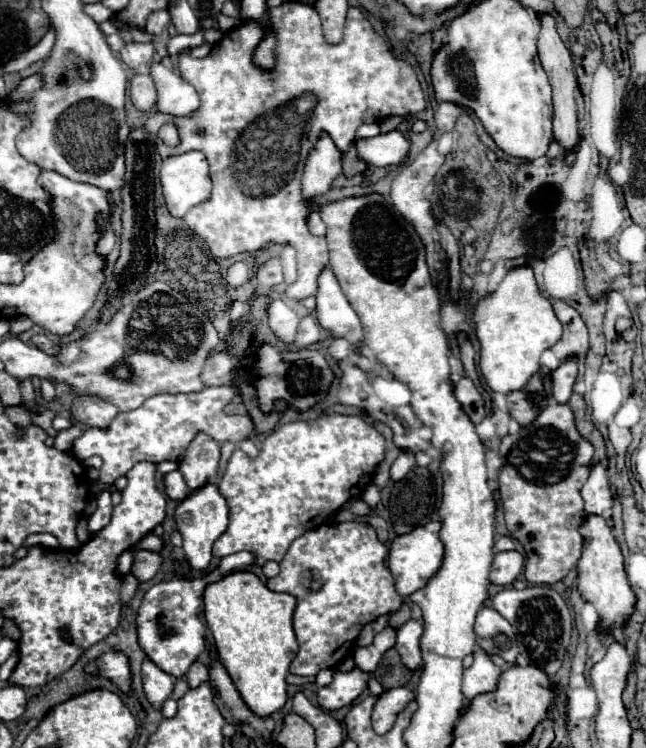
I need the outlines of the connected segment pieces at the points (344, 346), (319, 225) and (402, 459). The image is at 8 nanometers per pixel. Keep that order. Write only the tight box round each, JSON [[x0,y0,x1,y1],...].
[[328,338,350,362],[308,210,326,236],[390,452,414,482]]

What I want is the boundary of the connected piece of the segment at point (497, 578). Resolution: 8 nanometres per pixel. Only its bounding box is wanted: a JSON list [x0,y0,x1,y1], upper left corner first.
[490,552,524,586]

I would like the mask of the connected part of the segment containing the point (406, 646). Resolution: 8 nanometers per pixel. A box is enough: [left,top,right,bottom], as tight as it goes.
[396,620,422,670]

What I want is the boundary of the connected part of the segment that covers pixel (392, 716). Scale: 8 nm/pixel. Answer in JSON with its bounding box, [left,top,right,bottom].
[372,688,414,732]

